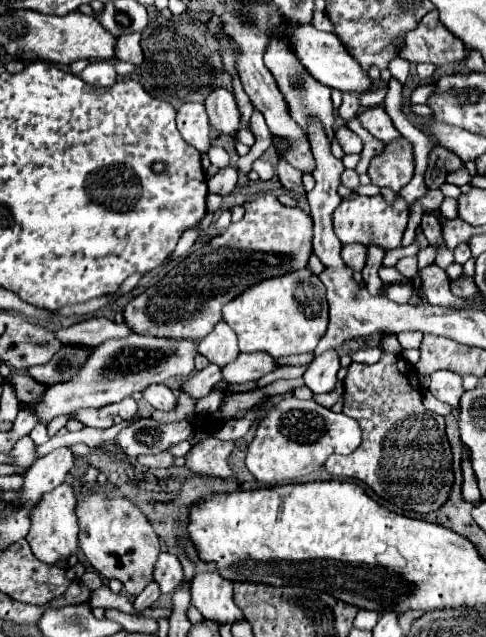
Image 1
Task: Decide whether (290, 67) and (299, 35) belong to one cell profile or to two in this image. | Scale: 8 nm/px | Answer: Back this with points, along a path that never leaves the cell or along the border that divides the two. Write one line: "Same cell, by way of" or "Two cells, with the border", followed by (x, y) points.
Two cells, with the border (286, 39), (288, 44), (291, 45), (291, 51), (295, 54), (295, 57), (298, 57), (298, 60), (302, 62), (306, 67), (307, 73), (309, 73)

